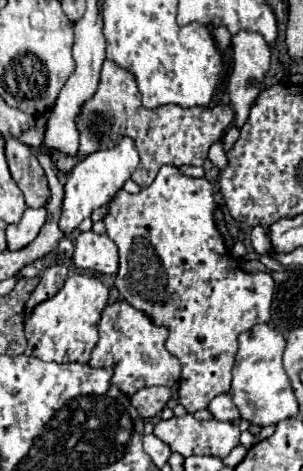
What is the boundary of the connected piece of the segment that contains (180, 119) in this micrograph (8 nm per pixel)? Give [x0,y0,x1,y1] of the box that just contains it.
[51,60,235,188]

